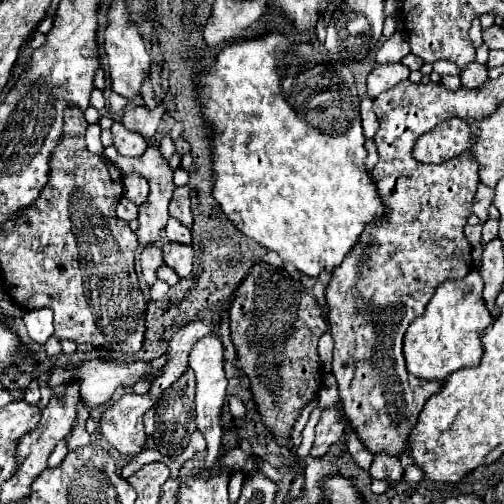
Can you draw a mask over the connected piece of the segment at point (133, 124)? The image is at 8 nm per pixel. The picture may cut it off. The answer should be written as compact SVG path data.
M141 104L141 106L127 106L125 112L123 112L121 122L123 122L129 130L135 130L135 132L143 134L145 138L153 138L161 116L163 116L163 108L149 110L149 108L143 106L143 104Z

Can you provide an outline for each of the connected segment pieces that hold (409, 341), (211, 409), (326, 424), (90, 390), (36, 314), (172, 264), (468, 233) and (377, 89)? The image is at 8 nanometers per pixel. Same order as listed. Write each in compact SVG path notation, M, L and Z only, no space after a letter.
M473 268L461 282L445 282L437 288L423 316L413 320L411 328L405 332L403 354L409 374L441 382L453 372L473 368L481 362L479 332L493 322L493 316L483 300L483 286L485 282L479 270Z
M209 334L203 336L191 350L189 354L189 366L195 372L195 380L197 380L197 416L195 416L195 424L197 430L203 434L205 442L207 442L207 454L205 454L205 468L213 470L217 458L219 458L219 450L221 450L221 436L223 436L223 428L221 428L221 410L223 410L223 402L227 398L227 378L223 372L223 344L217 336Z
M339 404L327 406L321 414L321 420L315 430L315 444L311 448L311 456L319 458L329 452L331 444L335 444L339 438L347 436L351 432L351 422L345 418Z
M91 360L85 364L71 364L71 366L61 366L55 368L51 374L51 388L55 388L57 394L61 394L61 386L71 380L77 378L81 382L81 398L87 402L87 408L97 408L101 404L107 404L107 400L111 400L113 392L119 386L133 386L135 380L139 378L147 378L147 376L159 376L161 370L153 370L147 362L119 362L119 360Z
M49 308L25 310L23 322L27 326L29 338L37 344L45 344L47 338L53 334L53 312Z
M167 242L163 246L163 260L169 268L173 268L179 276L187 276L193 264L193 248L181 242Z
M467 224L464 227L464 234L471 244L472 247L475 247L481 243L481 236L482 236L482 225L469 225Z
M401 62L375 66L367 78L367 94L371 98L377 98L381 92L397 86L399 82L403 82L407 78L409 78L409 68Z

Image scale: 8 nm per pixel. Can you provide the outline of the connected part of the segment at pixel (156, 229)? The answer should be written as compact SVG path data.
M157 144L149 146L147 152L145 152L143 156L139 156L137 160L129 160L129 158L117 156L115 164L119 166L119 170L121 170L123 174L139 172L139 174L143 174L143 176L147 178L147 182L149 182L149 188L151 188L149 200L139 206L139 218L137 218L137 220L139 220L139 228L135 230L135 236L137 236L139 246L147 248L147 246L151 246L151 244L155 244L155 242L159 240L161 230L165 228L165 224L167 224L167 220L169 220L169 210L167 210L167 208L169 208L171 192L173 192L173 188L175 188L175 184L173 184L173 170L171 170L167 158L161 154L161 150L159 150Z

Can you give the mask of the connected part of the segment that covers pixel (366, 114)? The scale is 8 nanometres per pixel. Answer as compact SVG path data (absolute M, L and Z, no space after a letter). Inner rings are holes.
M369 96L363 98L361 102L361 120L363 120L363 132L365 132L365 138L373 138L377 128L379 128L379 120L373 112L373 100Z

